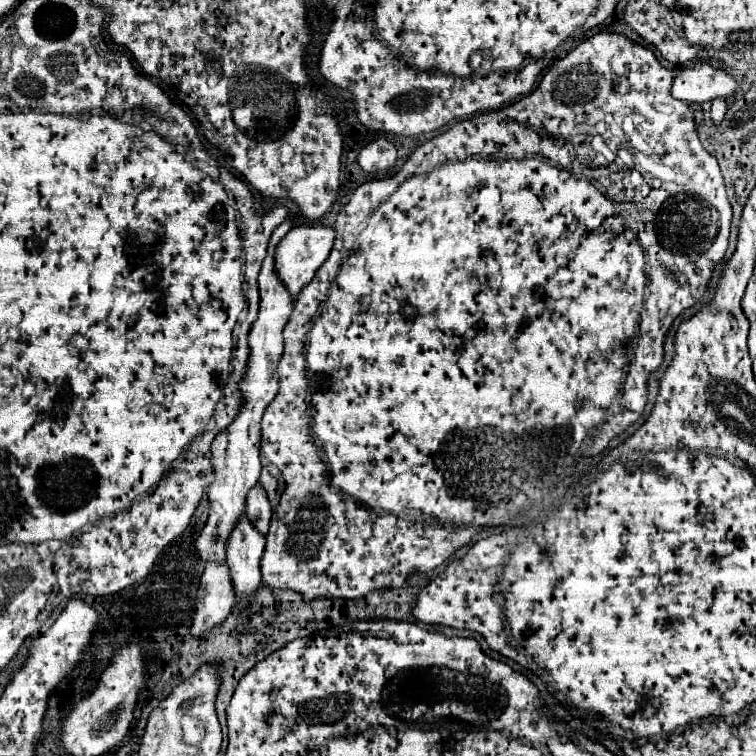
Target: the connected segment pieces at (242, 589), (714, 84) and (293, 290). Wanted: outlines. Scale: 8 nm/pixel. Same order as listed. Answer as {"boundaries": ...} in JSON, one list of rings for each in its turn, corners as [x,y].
{"boundaries":[[[[241,514],[227,538],[227,564],[231,566],[231,578],[235,578],[235,594],[241,600],[239,610],[247,608],[249,596],[261,586],[259,560],[263,548],[265,536],[249,522],[247,514]]],[[[697,62],[677,70],[671,86],[671,96],[687,104],[701,104],[707,100],[731,96],[735,90],[737,82],[725,74],[725,70]]],[[[295,226],[289,230],[289,234],[277,244],[275,250],[275,272],[279,276],[279,280],[283,282],[283,286],[289,290],[289,294],[293,298],[297,298],[297,294],[313,280],[315,272],[319,270],[319,266],[329,258],[331,246],[333,246],[333,238],[335,238],[335,230],[329,226]]]]}

